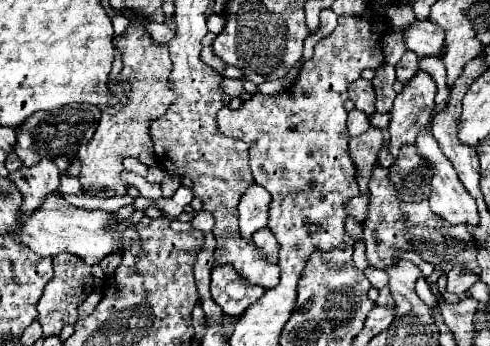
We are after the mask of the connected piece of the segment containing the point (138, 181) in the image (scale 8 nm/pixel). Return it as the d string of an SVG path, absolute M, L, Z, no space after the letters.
M123 172L121 180L125 180L125 184L129 184L129 186L135 186L143 198L149 198L149 200L159 200L161 198L161 186L147 182L143 176Z

